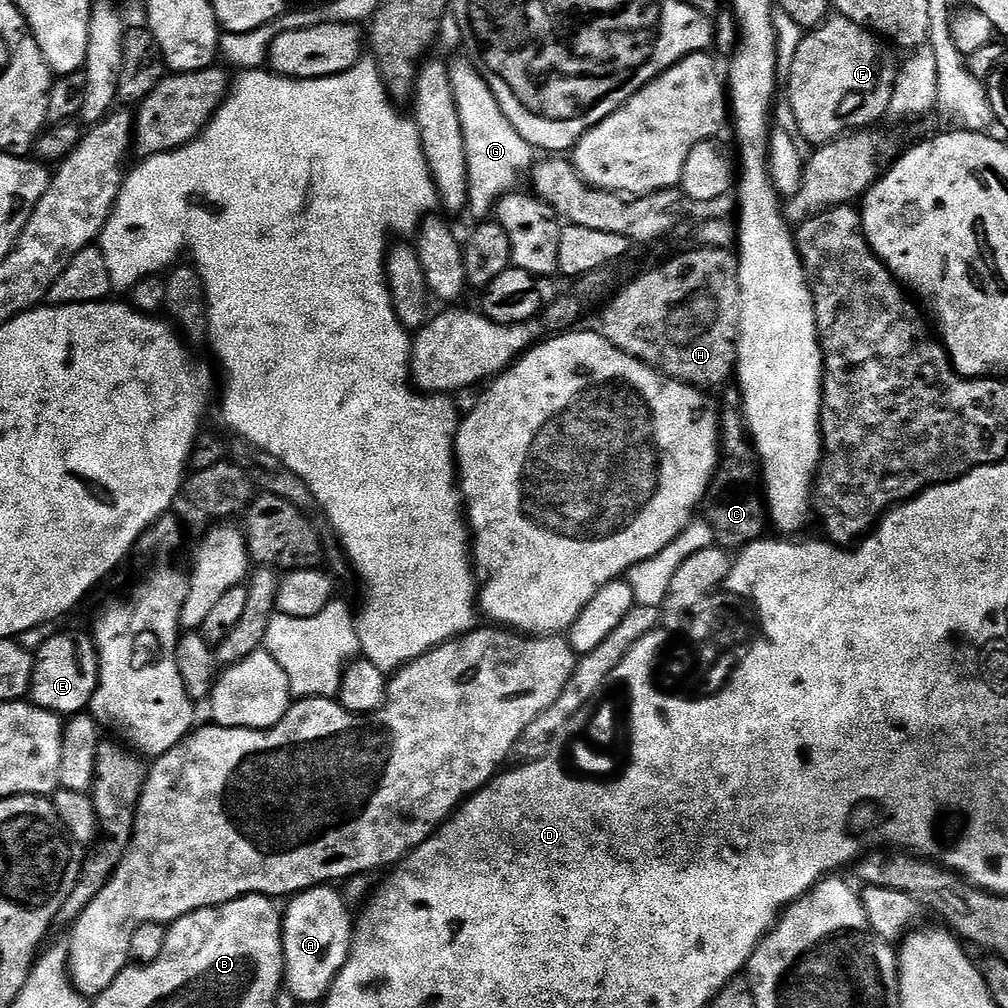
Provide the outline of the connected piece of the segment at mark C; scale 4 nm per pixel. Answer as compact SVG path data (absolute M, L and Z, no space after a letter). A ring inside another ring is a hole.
M739 391L726 393L724 404L728 409L720 412L720 467L712 476L712 484L702 505L702 516L712 527L717 545L728 550L739 550L765 535L766 501L762 491L760 458L748 435L748 424L740 409Z

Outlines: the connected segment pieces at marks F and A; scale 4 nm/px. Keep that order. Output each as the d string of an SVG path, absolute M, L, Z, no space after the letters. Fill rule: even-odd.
M832 14L820 27L811 29L805 36L808 37L797 46L792 65L788 68L788 104L801 134L812 146L828 144L839 136L867 129L875 120L889 115L898 60L892 57L893 49L877 33L850 22L845 16Z
M317 886L307 888L305 892L297 892L287 901L288 909L282 912L284 922L284 983L283 987L296 1000L304 1004L319 1005L327 997L332 989L332 983L336 975L342 970L342 966L348 957L348 951L352 945L352 929L354 916L348 913L349 901L343 895L335 892L332 886Z

